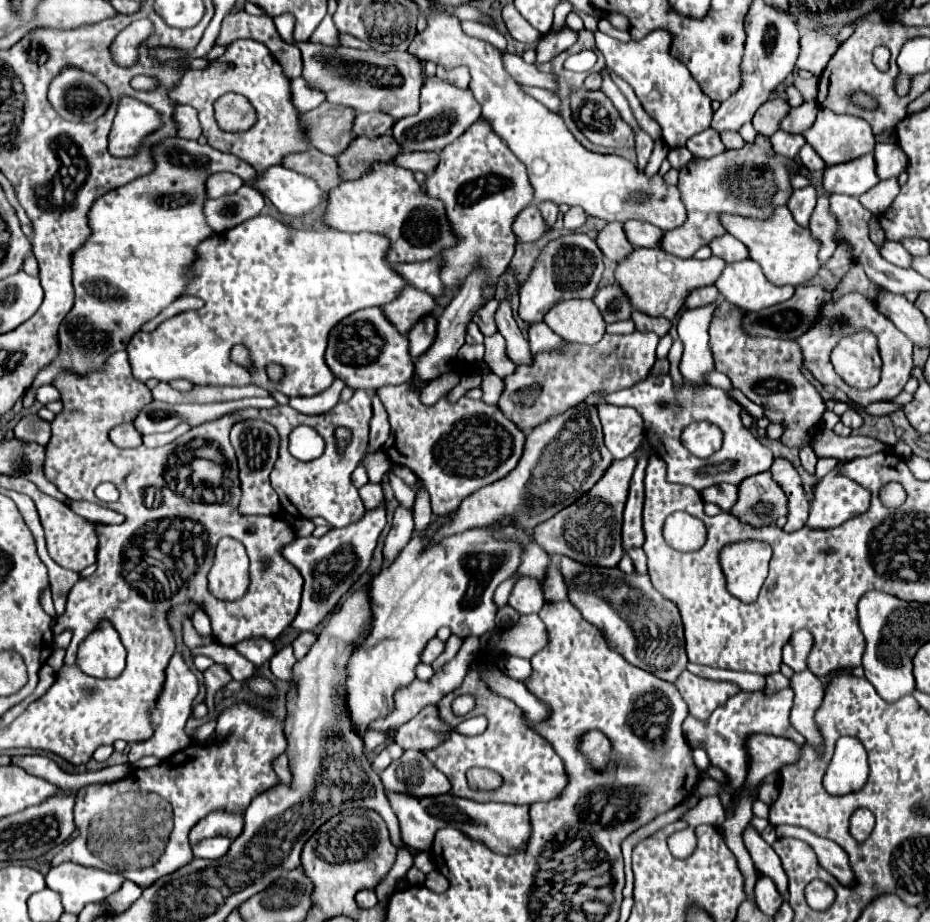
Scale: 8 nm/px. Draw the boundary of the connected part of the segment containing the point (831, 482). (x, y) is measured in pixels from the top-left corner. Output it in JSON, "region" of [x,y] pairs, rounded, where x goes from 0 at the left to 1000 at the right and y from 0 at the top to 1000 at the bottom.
{"region":[[[905,500],[877,524],[869,572],[890,574],[933,554],[935,533],[905,513]]]}

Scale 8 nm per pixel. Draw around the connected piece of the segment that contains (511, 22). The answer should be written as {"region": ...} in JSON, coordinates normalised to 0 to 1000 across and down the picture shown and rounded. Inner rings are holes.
{"region":[[[546,3],[542,10],[540,10],[540,21],[548,34],[548,38],[553,42],[557,42],[559,47],[566,47],[566,49],[574,49],[581,40],[581,36],[555,12],[555,8],[551,3]]]}

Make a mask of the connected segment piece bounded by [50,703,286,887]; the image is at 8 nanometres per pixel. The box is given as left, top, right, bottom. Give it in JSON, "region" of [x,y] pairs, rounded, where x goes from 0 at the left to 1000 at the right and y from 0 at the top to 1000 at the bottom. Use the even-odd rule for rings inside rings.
{"region":[[[256,762],[247,769],[243,769],[234,778],[232,795],[234,795],[234,808],[226,808],[226,810],[204,808],[202,812],[191,815],[183,823],[176,823],[166,834],[142,836],[135,845],[120,849],[120,851],[92,851],[92,854],[88,854],[84,858],[82,875],[80,875],[80,890],[82,890],[82,899],[86,906],[82,910],[77,910],[56,932],[54,938],[60,940],[65,936],[80,934],[84,938],[131,947],[135,953],[142,953],[151,962],[161,962],[163,956],[168,956],[176,949],[183,949],[189,943],[202,938],[202,934],[206,934],[206,921],[202,914],[202,903],[215,888],[219,888],[226,880],[234,880],[234,877],[245,880],[245,882],[262,882],[275,862],[280,862],[286,856],[292,856],[295,851],[301,849],[299,841],[295,838],[292,828],[308,812],[308,799],[303,795],[303,782],[290,778],[288,773],[282,773],[280,769],[269,767],[267,762]],[[135,851],[142,851],[144,856],[151,856],[151,858],[170,860],[187,877],[187,899],[183,903],[178,923],[174,925],[174,930],[163,940],[146,943],[146,947],[140,945],[140,949],[135,949],[133,943],[129,945],[129,943],[123,943],[123,938],[114,938],[110,932],[105,932],[92,919],[92,903],[95,903],[97,890],[101,888],[101,884],[105,884],[105,880],[110,880],[118,871],[120,860],[123,862],[133,860]]]}

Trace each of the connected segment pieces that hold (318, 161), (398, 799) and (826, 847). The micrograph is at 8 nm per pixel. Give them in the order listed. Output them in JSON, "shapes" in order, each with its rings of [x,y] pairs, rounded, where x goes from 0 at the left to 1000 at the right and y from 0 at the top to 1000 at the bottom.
{"shapes":[[[[333,162],[329,166],[316,166],[316,168],[308,170],[308,175],[303,175],[303,179],[312,181],[329,192],[338,192],[348,207],[355,207],[368,198],[361,172],[342,162]]],[[[419,860],[419,873],[430,888],[432,912],[447,923],[460,923],[467,910],[467,903],[473,897],[488,897],[495,899],[501,908],[525,916],[529,923],[538,927],[553,927],[561,925],[570,910],[570,884],[568,875],[561,873],[535,873],[535,871],[514,871],[497,864],[475,862],[475,864],[437,864],[432,860]]],[[[837,895],[834,906],[837,908],[856,908],[856,910],[867,912],[877,923],[882,938],[888,945],[892,945],[908,962],[914,962],[918,958],[918,945],[914,940],[912,927],[897,912],[886,910],[886,908],[877,908],[873,901],[869,901],[865,897],[854,897],[854,895]]]]}

